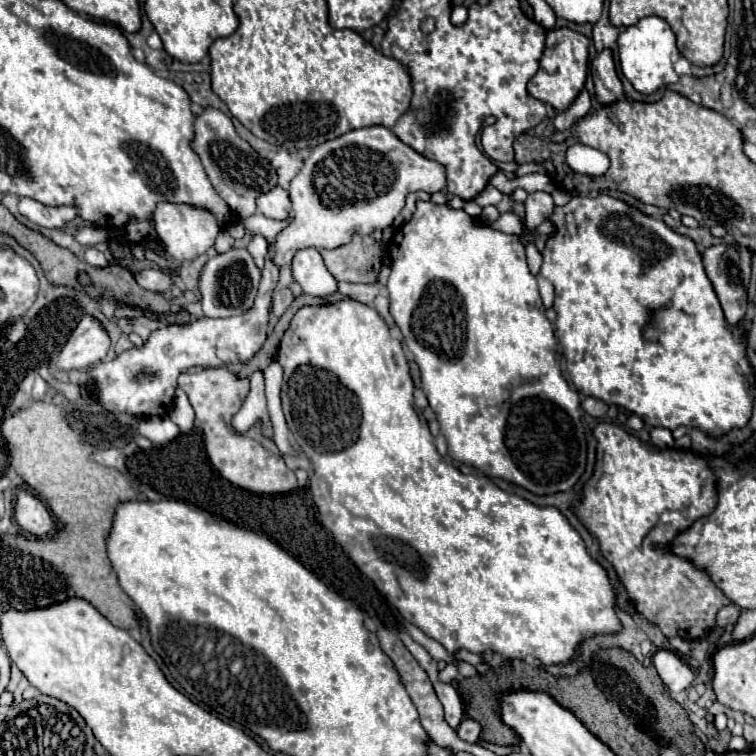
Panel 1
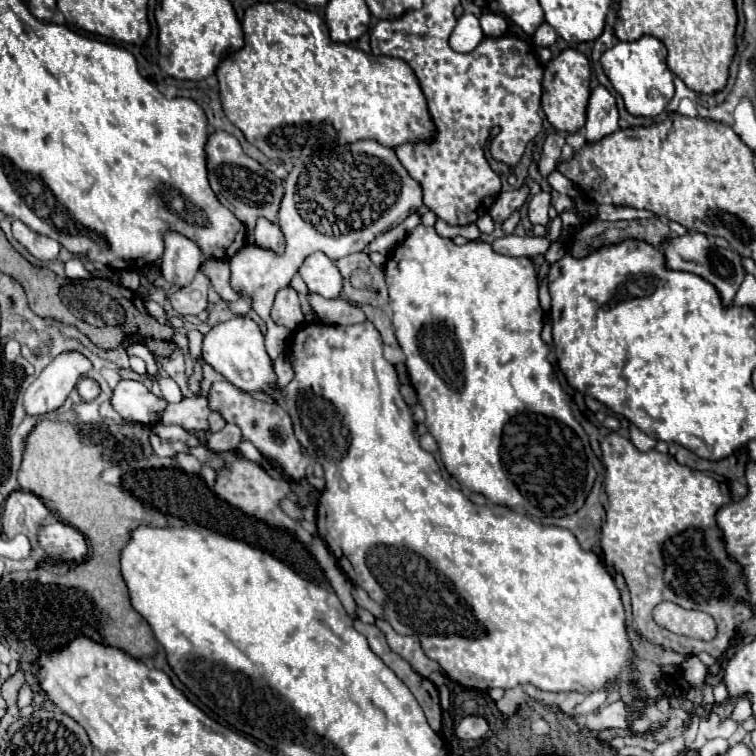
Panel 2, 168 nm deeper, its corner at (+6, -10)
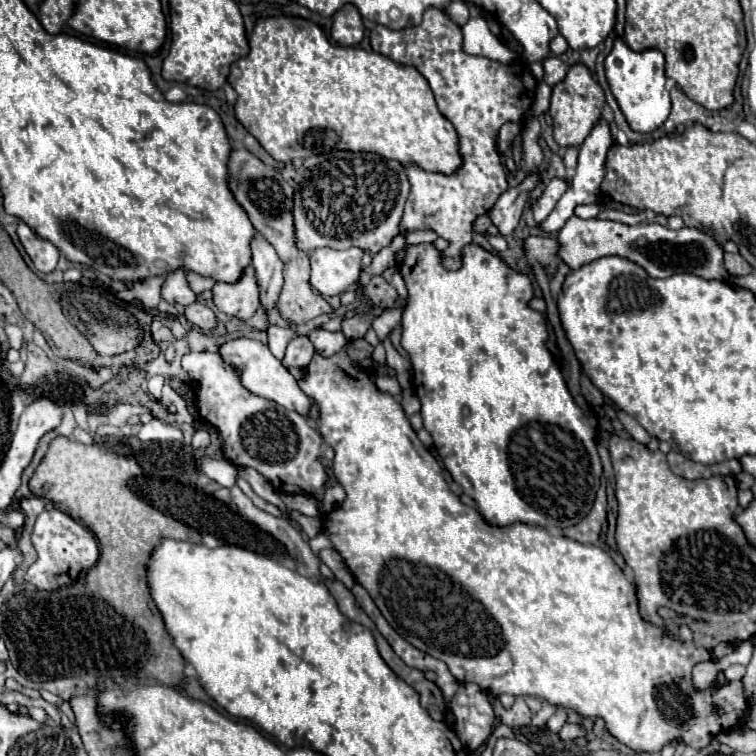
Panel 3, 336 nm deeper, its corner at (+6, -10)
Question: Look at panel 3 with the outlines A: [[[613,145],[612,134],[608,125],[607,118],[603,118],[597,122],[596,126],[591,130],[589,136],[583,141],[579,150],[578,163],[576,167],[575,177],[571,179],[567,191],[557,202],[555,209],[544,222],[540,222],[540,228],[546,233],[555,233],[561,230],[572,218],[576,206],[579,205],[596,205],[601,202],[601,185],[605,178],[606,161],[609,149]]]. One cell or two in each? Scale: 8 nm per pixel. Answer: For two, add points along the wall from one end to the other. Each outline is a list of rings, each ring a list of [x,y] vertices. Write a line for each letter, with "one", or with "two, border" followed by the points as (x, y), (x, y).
A: one

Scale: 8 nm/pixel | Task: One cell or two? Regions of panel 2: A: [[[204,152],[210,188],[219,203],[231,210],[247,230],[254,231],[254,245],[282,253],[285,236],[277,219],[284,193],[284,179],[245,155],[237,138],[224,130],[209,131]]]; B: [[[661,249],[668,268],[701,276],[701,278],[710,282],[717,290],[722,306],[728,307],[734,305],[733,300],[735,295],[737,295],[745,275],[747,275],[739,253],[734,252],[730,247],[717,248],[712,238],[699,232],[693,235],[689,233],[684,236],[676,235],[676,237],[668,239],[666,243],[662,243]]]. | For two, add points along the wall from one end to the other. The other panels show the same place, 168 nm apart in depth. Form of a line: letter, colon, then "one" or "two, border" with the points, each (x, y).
A: two, border (276, 220), (270, 220), (261, 216), (255, 222), (254, 230)
B: one

